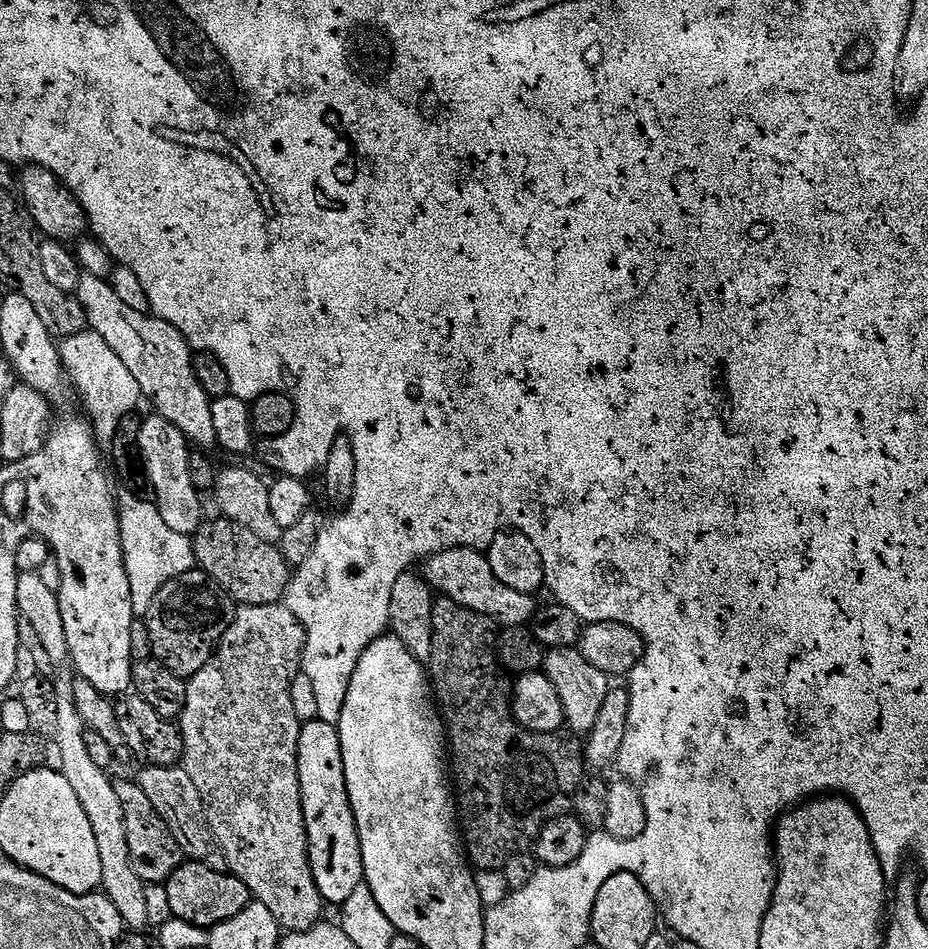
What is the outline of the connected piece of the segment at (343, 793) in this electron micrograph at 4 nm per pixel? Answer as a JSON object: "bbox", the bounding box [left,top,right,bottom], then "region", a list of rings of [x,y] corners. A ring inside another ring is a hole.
{"bbox":[298,718,364,906],"region":[[[312,718],[301,727],[298,742],[298,774],[304,821],[308,830],[308,857],[314,880],[322,898],[329,904],[343,906],[364,879],[360,835],[348,797],[340,730],[328,720]]]}

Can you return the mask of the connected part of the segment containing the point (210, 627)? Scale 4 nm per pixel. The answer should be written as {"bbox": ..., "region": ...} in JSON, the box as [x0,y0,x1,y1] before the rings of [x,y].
{"bbox":[146,570,237,677],"region":[[[193,570],[166,582],[146,613],[155,659],[162,661],[171,672],[192,677],[212,659],[237,611],[227,589],[204,570]]]}

